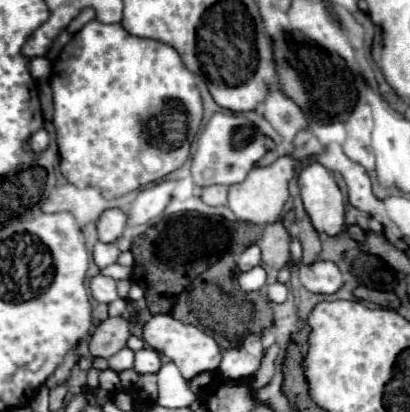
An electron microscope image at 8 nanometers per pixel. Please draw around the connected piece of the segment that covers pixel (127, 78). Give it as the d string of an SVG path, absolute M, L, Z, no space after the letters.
M89 21L65 45L55 77L59 83L51 83L51 87L59 169L75 187L97 187L105 199L115 199L163 179L189 157L191 143L203 119L203 103L195 75L183 65L179 53L171 45L129 35L119 23L105 25Z

